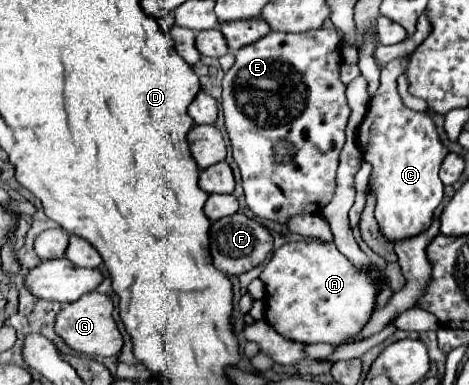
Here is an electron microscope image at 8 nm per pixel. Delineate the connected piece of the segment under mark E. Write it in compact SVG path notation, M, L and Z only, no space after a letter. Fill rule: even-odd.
M333 28L309 30L303 34L269 32L255 44L247 44L235 52L235 64L221 82L221 110L233 146L233 158L241 170L245 202L255 216L285 224L289 216L301 212L319 214L321 208L333 198L339 152L345 144L345 126L351 114L345 84L339 80L339 68L341 36ZM279 140L293 142L293 158L277 162L275 142Z

